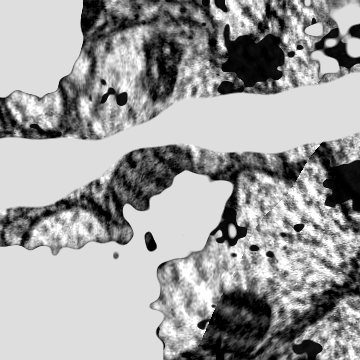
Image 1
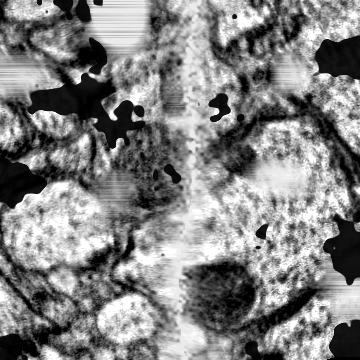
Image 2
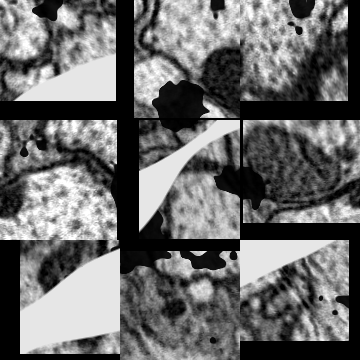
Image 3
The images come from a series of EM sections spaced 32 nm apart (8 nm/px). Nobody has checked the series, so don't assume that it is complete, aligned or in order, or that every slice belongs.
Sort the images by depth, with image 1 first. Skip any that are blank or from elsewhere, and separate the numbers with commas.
1, 2, 3

